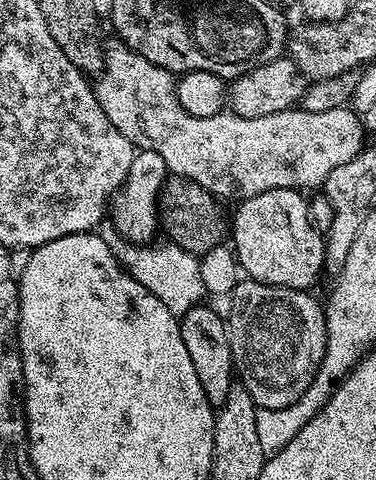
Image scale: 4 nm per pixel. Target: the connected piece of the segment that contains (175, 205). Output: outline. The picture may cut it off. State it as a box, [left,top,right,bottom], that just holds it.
[157,174,227,257]

